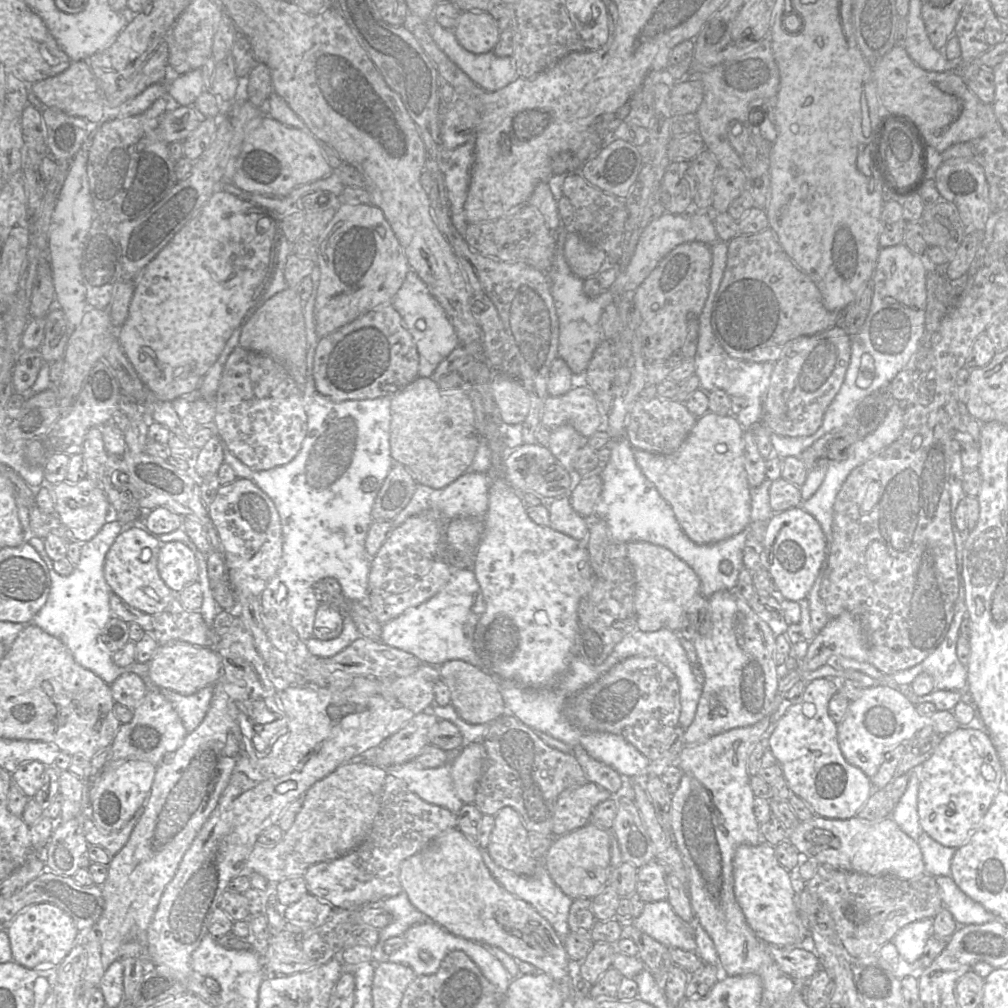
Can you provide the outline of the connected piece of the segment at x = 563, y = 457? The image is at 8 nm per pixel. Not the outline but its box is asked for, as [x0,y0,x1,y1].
[548,424,585,472]

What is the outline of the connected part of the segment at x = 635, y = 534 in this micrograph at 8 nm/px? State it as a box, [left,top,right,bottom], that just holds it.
[593,435,749,598]

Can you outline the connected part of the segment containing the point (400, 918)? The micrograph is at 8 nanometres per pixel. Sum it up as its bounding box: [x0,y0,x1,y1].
[373,891,431,963]

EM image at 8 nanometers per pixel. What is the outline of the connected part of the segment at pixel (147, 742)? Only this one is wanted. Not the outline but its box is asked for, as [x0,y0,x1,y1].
[110,689,188,765]

